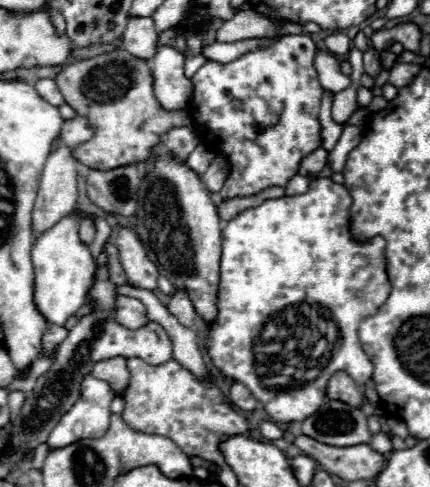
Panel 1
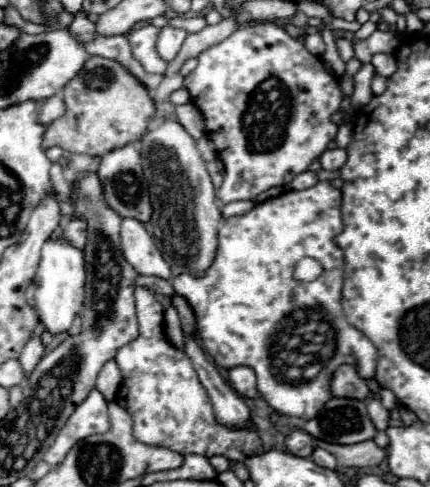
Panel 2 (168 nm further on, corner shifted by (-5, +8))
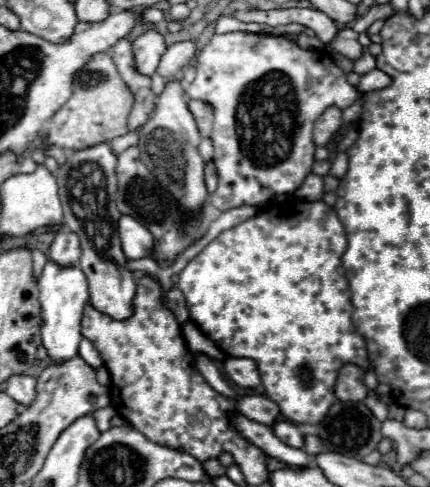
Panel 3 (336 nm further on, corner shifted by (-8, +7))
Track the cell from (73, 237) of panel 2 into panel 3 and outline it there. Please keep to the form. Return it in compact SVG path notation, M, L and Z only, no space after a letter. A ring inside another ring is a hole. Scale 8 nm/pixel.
M58 233L50 253L48 253L50 261L60 265L60 267L72 267L78 265L80 259L80 241L76 233Z

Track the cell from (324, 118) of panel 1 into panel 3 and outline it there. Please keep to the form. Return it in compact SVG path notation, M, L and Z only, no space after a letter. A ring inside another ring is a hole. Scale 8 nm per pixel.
M338 153L334 163L332 163L332 169L330 169L330 175L336 177L336 179L342 179L344 173L348 169L348 155L346 153Z

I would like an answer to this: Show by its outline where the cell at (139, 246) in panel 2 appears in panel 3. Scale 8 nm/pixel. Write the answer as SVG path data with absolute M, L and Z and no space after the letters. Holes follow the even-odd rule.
M122 215L118 221L118 233L122 241L122 251L128 259L142 259L152 255L154 237L134 217Z

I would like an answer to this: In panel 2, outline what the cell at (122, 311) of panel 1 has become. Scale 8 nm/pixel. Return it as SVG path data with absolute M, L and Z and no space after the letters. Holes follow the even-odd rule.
M135 288L135 308L139 320L139 338L125 344L115 360L123 374L123 384L115 402L133 418L133 434L137 440L155 446L167 446L179 454L215 456L223 454L229 460L245 460L251 454L261 454L263 444L255 426L223 426L217 422L211 400L201 386L191 360L183 350L177 350L163 336L163 306L149 288Z

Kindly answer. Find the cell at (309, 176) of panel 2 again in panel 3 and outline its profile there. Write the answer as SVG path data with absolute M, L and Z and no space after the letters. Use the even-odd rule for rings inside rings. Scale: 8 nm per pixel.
M310 173L306 177L306 181L302 183L302 187L294 193L298 199L304 199L304 201L318 201L324 197L324 183L322 183L322 177Z

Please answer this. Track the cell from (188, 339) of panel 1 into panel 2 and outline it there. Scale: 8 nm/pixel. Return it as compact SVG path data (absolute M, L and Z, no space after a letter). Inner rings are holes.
M185 334L183 352L189 356L201 384L205 386L205 390L213 402L217 420L227 426L245 426L245 422L249 420L249 408L241 400L241 396L221 378L215 364L201 350L195 334L193 336Z

